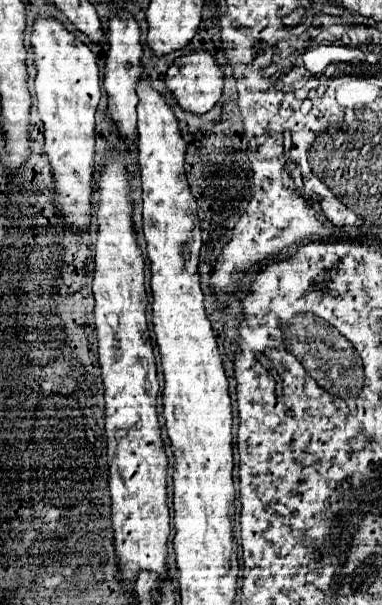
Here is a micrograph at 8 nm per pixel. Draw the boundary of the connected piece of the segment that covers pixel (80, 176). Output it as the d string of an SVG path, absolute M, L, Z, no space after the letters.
M37 17L33 21L31 31L31 49L35 55L35 93L37 93L37 107L41 121L45 125L45 153L49 155L49 163L55 177L55 205L65 217L65 225L83 231L89 225L89 213L91 213L91 179L95 175L95 109L101 97L99 87L99 67L95 53L81 41L75 39L75 35L53 17Z

